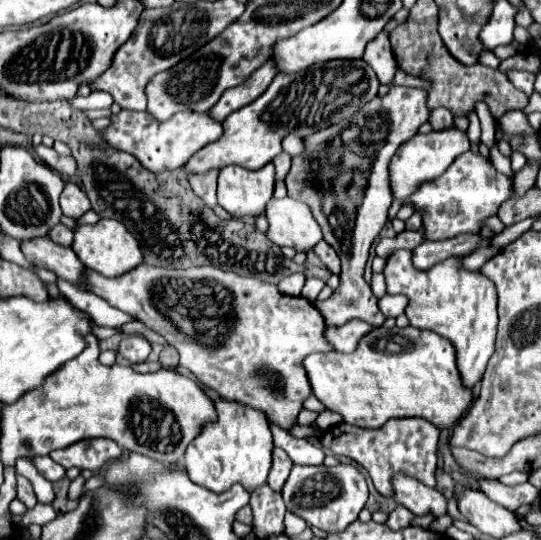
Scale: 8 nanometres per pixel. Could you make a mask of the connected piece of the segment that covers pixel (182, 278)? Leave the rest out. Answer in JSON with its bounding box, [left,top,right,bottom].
[88,263,334,431]

